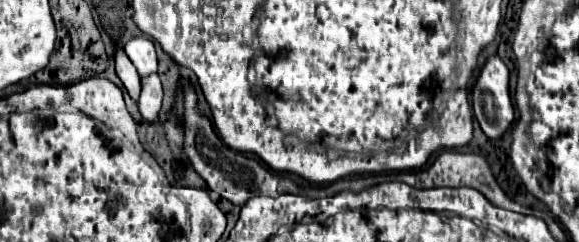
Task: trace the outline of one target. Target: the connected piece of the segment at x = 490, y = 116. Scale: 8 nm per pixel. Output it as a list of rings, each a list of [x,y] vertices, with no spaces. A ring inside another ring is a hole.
[[[497,53],[487,57],[471,85],[471,105],[475,119],[489,139],[499,139],[511,127],[515,111],[509,97],[509,69]]]

